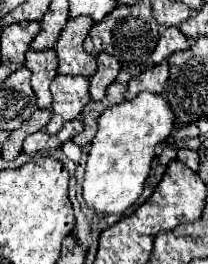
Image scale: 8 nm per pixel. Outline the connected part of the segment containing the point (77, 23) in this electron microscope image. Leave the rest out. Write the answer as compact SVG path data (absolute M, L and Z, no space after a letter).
M78 16L72 18L64 28L56 42L56 56L58 56L58 74L70 74L70 76L86 76L90 78L96 72L96 58L86 54L82 48L82 42L92 28L92 18Z

